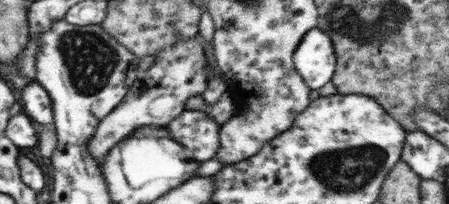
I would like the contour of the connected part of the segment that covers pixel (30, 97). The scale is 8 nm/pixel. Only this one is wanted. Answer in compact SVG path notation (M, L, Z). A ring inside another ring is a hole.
M36 80L18 92L22 110L39 125L54 125L52 101L43 86Z

